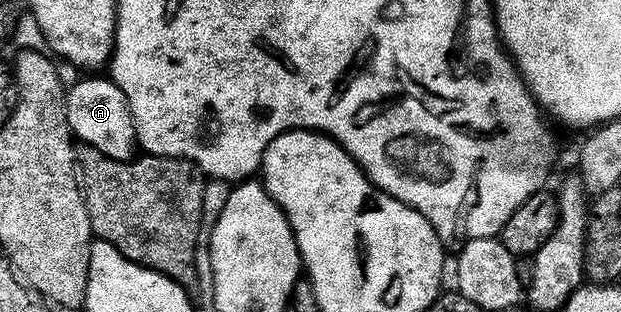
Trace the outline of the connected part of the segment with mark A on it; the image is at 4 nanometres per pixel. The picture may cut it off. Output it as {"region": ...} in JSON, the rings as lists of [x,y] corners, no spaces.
{"region":[[[83,76],[80,82],[70,83],[65,94],[67,103],[67,123],[72,135],[82,145],[97,148],[105,156],[113,160],[126,162],[137,150],[135,137],[135,121],[127,103],[127,97],[121,88],[110,77],[95,78],[99,76]]]}

